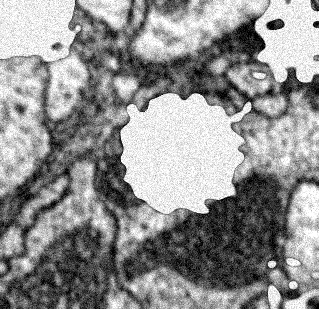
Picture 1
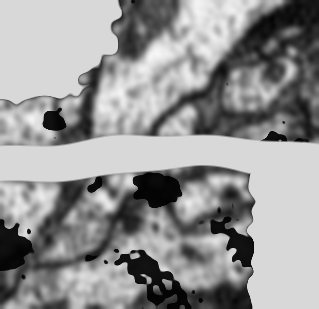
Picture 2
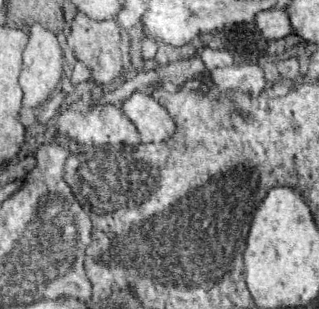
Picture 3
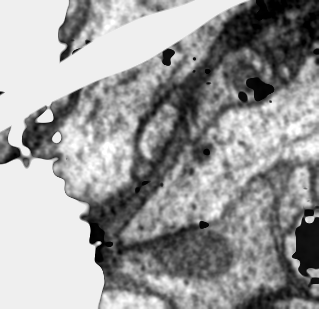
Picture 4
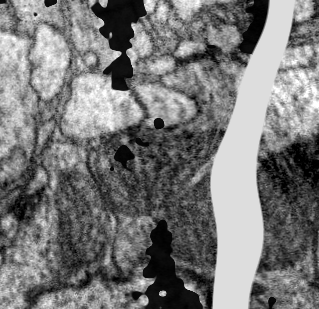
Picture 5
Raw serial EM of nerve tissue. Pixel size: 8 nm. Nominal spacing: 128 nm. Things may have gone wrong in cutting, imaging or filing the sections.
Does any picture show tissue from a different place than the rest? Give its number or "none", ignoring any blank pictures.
none

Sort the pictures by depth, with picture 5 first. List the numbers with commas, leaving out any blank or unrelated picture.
5, 3, 1, 2, 4

